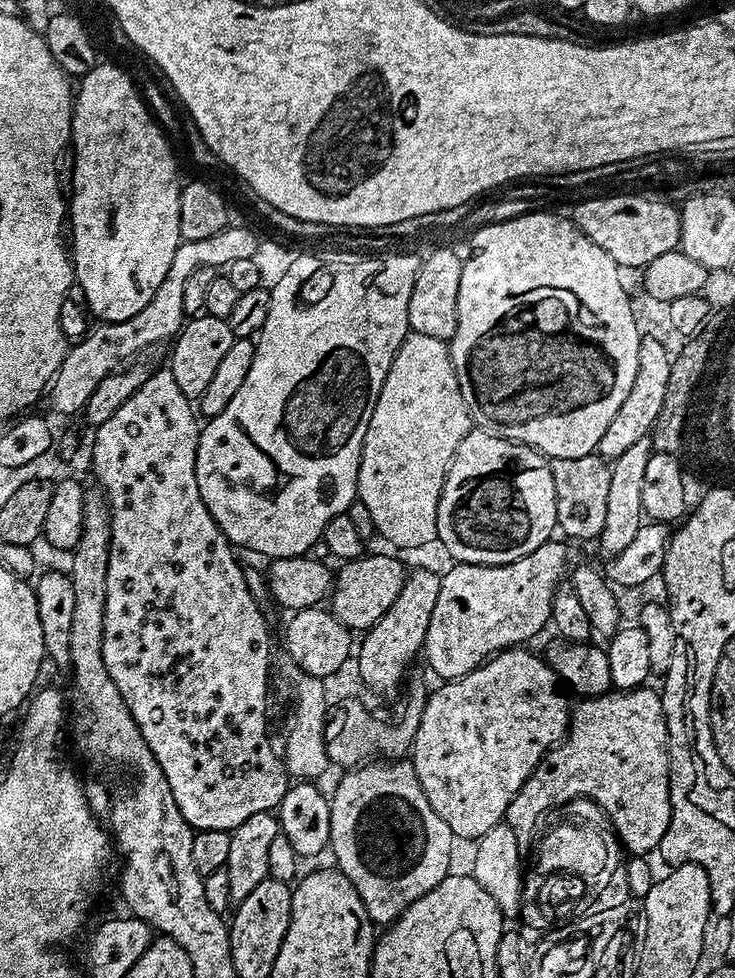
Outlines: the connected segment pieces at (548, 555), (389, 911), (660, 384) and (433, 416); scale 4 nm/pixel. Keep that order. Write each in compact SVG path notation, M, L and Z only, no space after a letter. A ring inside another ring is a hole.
M549 542L538 546L538 550L534 550L530 554L526 554L522 558L518 558L509 564L461 564L459 562L453 563L452 569L448 573L443 573L440 576L440 589L438 590L438 602L434 602L434 614L430 614L430 622L428 629L424 635L424 647L422 649L423 655L428 655L428 664L441 677L441 681L447 682L449 680L459 680L461 676L470 674L475 668L480 667L485 660L496 655L497 652L504 651L505 648L515 648L523 645L524 640L528 640L531 636L536 636L543 630L552 619L552 596L556 593L558 585L561 583L560 575L569 567L568 552L562 545L557 542Z
M396 762L391 766L393 768L353 767L343 773L345 776L330 792L330 852L336 855L335 863L358 891L368 917L380 926L392 923L418 897L448 877L453 856L454 837L450 826L446 826L430 806L411 763Z
M641 335L640 349L638 350L638 374L634 378L634 386L630 394L626 394L626 402L618 406L618 414L610 422L606 434L602 434L600 439L599 455L611 462L616 460L634 442L645 439L655 426L655 419L661 413L662 402L665 401L666 384L669 381L670 370L673 357L664 349L664 344L656 336Z
M409 334L405 336L400 349L396 351L396 357L392 360L390 370L386 374L386 382L380 391L378 402L374 406L374 414L370 418L370 426L366 430L364 439L364 453L360 455L360 477L356 483L358 489L358 500L365 504L373 519L375 531L392 544L397 544L400 548L420 548L423 544L433 543L436 540L436 515L438 514L438 502L440 501L440 491L444 485L444 475L448 473L448 463L452 460L452 455L456 452L458 442L470 431L470 417L468 408L464 405L462 394L458 390L458 378L452 365L452 358L448 355L448 344L438 338L429 336L417 336Z

